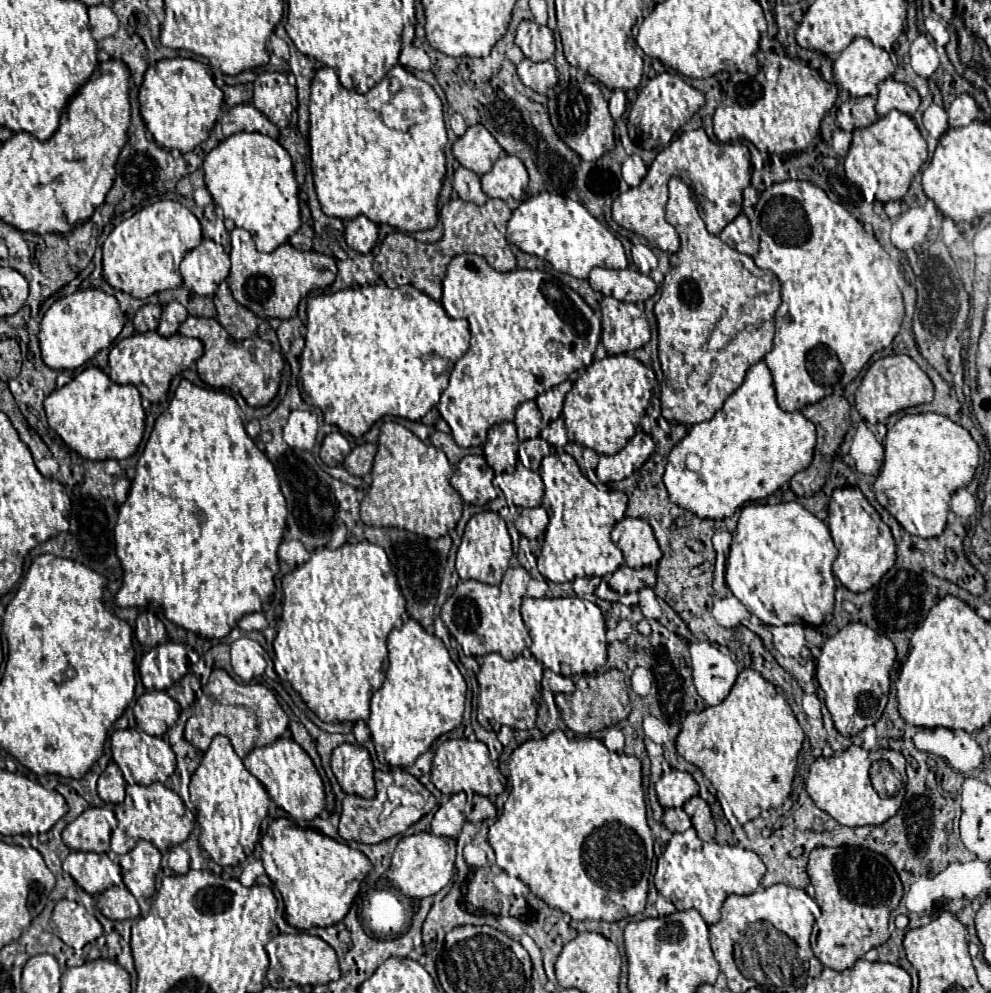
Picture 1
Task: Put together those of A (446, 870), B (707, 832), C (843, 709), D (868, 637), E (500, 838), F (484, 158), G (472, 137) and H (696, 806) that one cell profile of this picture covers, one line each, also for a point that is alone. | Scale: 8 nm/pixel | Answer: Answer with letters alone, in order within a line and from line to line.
A
B H
C D
E
F G

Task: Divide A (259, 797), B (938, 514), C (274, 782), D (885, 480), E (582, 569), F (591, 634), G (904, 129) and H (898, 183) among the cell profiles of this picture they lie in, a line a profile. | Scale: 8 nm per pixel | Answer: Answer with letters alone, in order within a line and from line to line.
A
B D
C
E
F
G H

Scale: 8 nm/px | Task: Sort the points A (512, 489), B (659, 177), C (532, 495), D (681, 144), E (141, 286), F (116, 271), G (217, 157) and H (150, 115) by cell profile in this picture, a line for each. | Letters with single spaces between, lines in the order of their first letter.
A C
B D
E F
G
H

